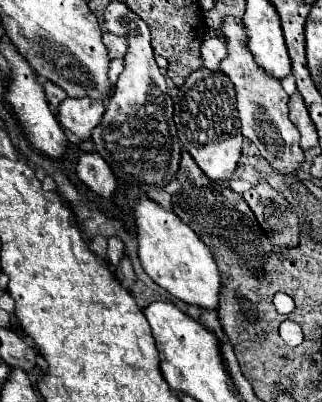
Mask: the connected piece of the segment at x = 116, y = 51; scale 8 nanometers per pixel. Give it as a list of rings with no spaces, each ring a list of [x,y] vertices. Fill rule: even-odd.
[[[103,32],[103,44],[105,44],[111,60],[113,58],[121,58],[125,54],[125,50],[127,50],[127,46],[125,46],[127,42],[123,38],[119,38],[119,36],[109,34],[109,32]]]

